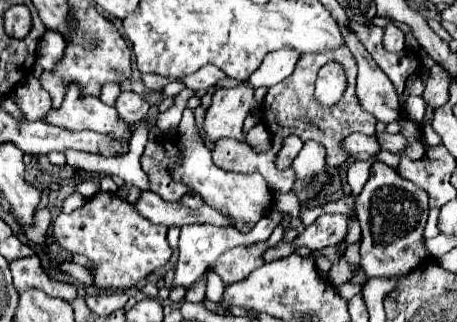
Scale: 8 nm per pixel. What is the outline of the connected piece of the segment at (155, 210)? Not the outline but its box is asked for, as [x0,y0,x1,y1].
[135,191,233,227]

